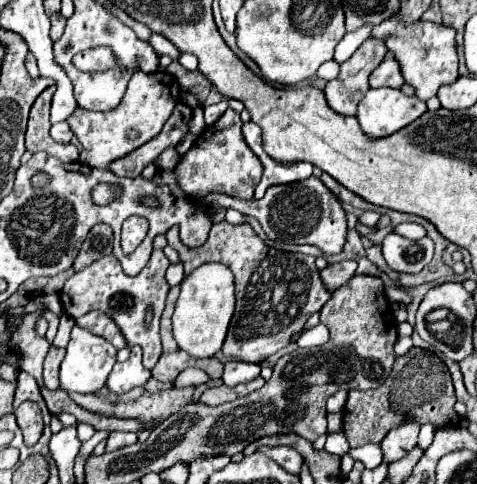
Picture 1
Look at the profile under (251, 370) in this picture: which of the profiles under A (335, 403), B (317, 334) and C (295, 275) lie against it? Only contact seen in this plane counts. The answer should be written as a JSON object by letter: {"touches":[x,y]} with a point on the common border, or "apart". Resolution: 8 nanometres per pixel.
{"A":"apart","B":"apart","C":{"touches":[244,361]}}

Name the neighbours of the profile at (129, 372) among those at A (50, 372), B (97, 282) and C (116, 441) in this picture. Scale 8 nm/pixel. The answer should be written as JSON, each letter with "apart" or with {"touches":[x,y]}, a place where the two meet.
{"A":"apart","B":{"touches":[142,356]},"C":"apart"}

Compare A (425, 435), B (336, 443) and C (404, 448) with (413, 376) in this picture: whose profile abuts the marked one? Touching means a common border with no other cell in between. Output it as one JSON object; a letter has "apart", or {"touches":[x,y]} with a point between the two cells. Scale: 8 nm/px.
{"A":{"touches":[430,423]},"B":{"touches":[345,437]},"C":{"touches":[399,425]}}

